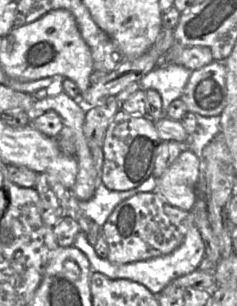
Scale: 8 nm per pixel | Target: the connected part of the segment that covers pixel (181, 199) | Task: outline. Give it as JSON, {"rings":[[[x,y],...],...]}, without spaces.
{"rings":[[[190,149],[181,151],[177,159],[157,180],[156,191],[169,205],[192,211],[198,199],[201,159]]]}

